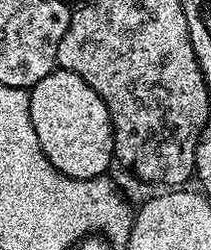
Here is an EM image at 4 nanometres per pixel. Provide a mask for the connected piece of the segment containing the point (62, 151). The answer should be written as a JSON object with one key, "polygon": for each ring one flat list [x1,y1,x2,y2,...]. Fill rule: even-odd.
{"polygon":[[54,69,38,84,30,88,30,120,34,124,34,132,38,132,38,144,42,144,42,152,46,152,46,160,71,178,99,178,107,175,108,165,114,162,114,136,112,135,112,117,104,101,82,80,82,76,74,76,69,70]]}

